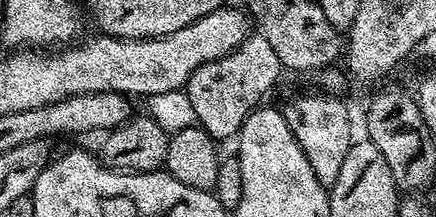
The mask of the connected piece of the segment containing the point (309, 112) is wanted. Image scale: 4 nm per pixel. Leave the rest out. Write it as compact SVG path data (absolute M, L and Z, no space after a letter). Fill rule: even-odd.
M318 92L319 94L299 94L288 106L282 107L285 120L297 136L297 144L309 159L317 180L328 188L337 180L341 173L341 164L345 160L345 152L349 152L353 135L351 135L351 118L347 115L347 106L331 92Z

